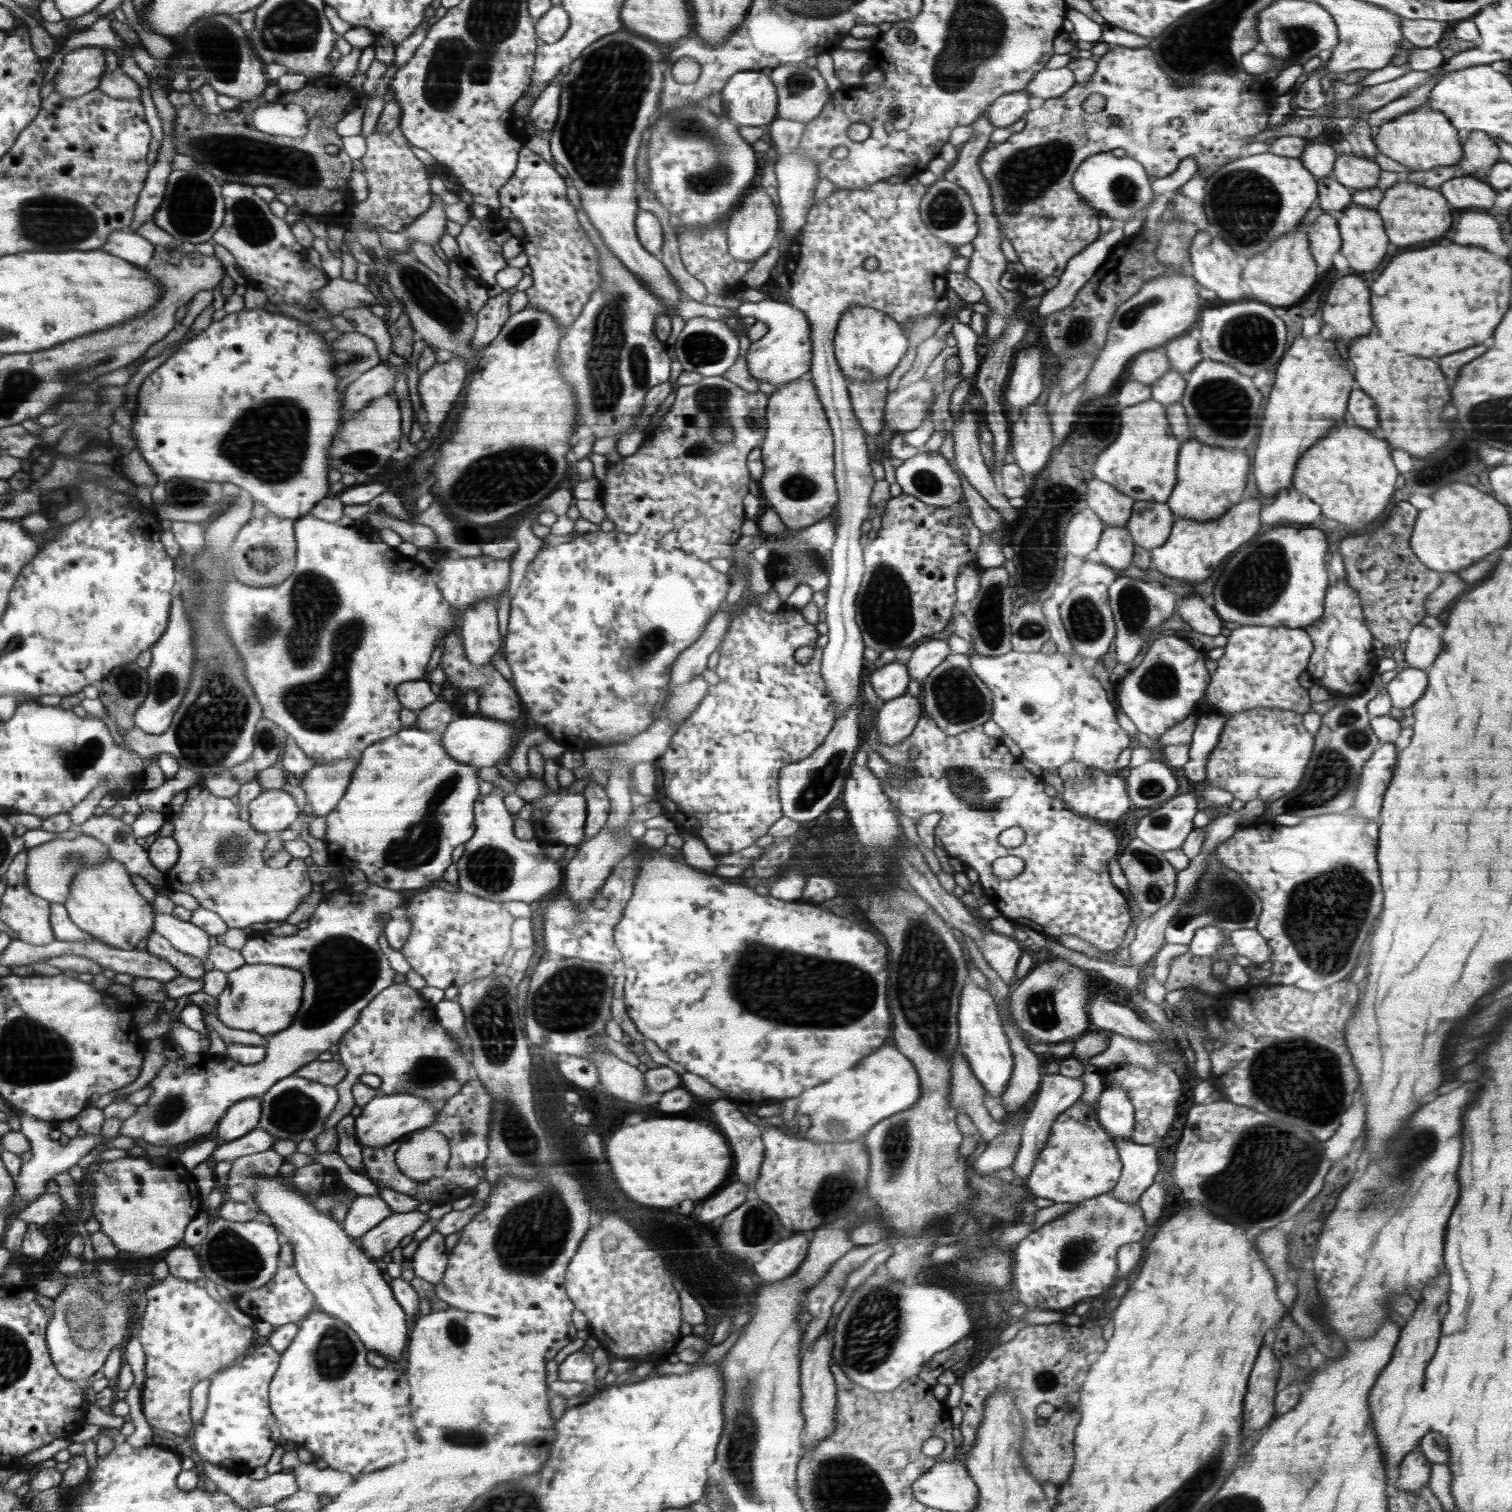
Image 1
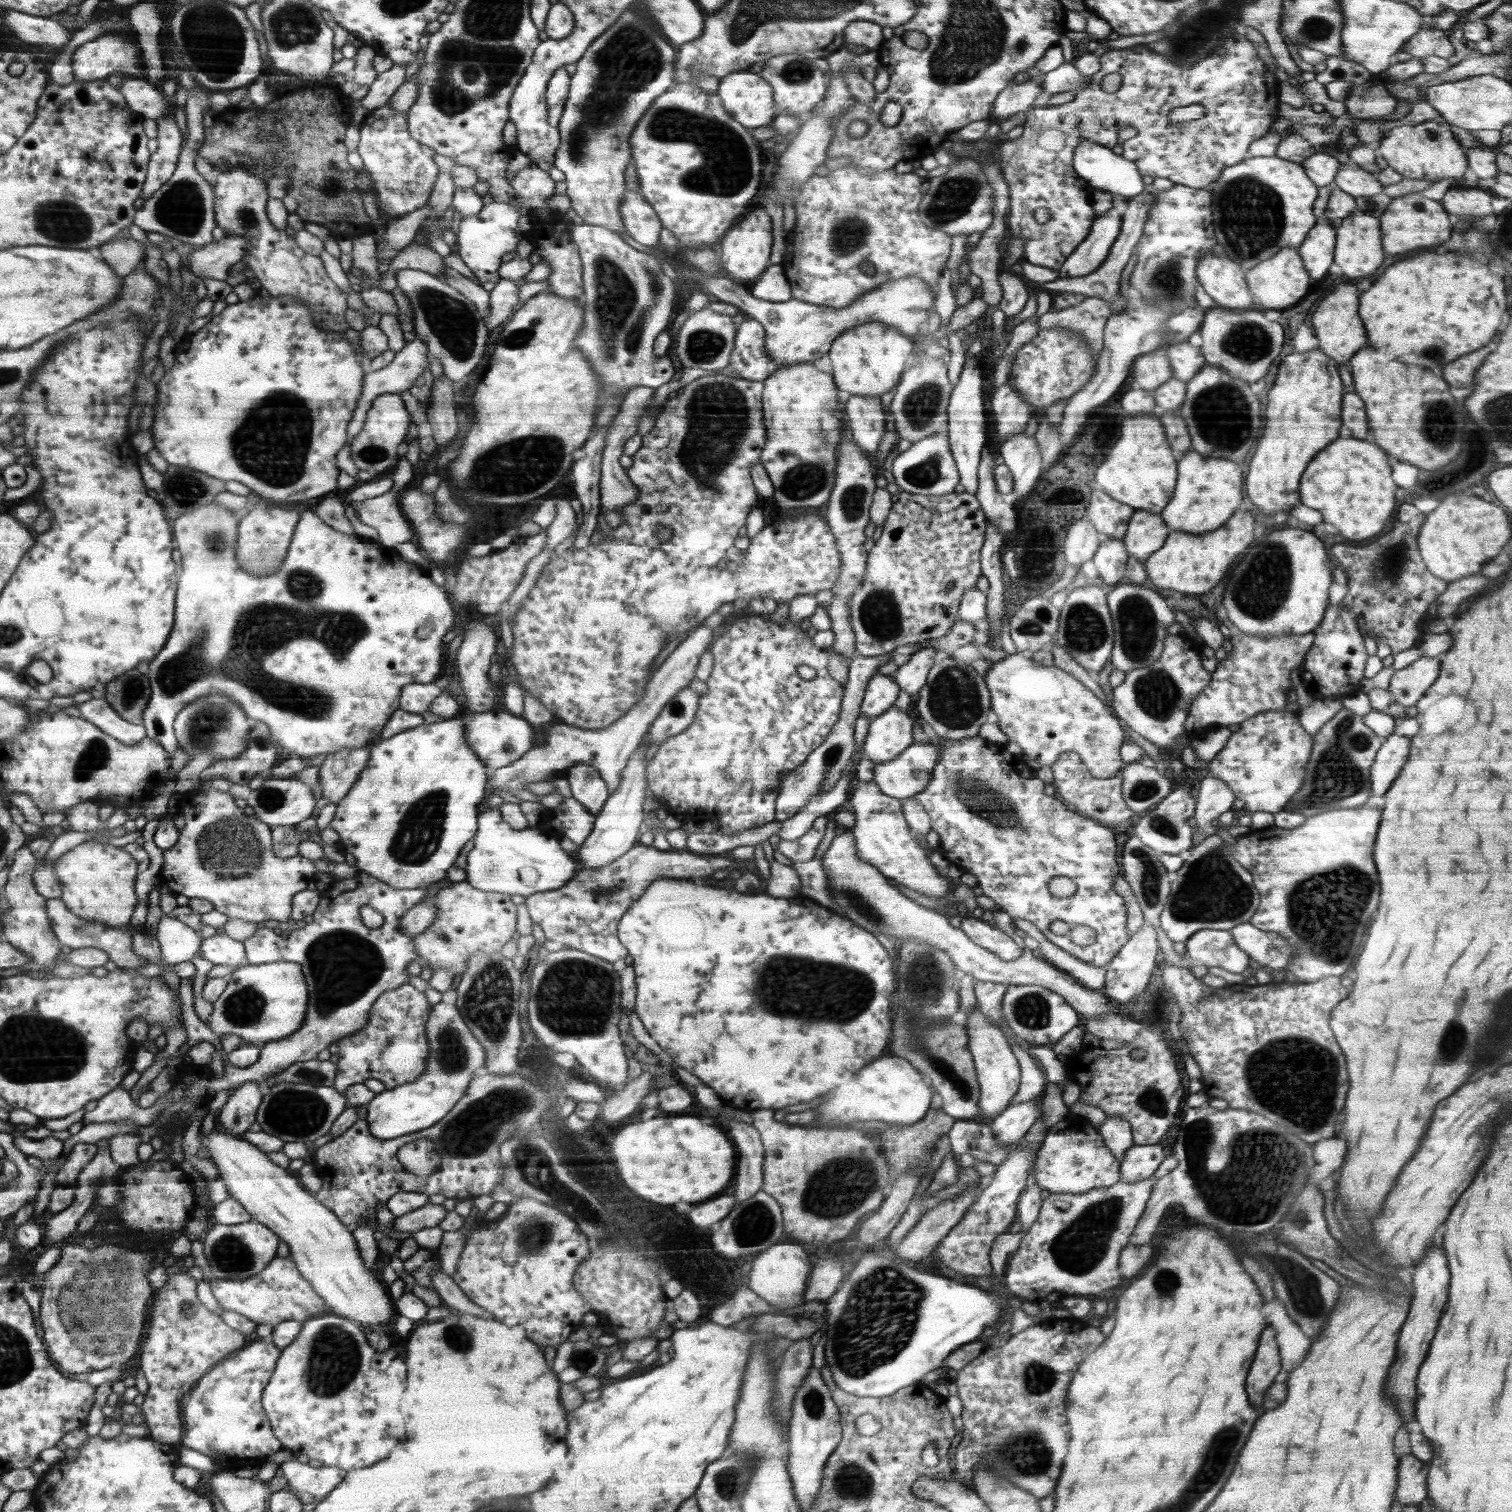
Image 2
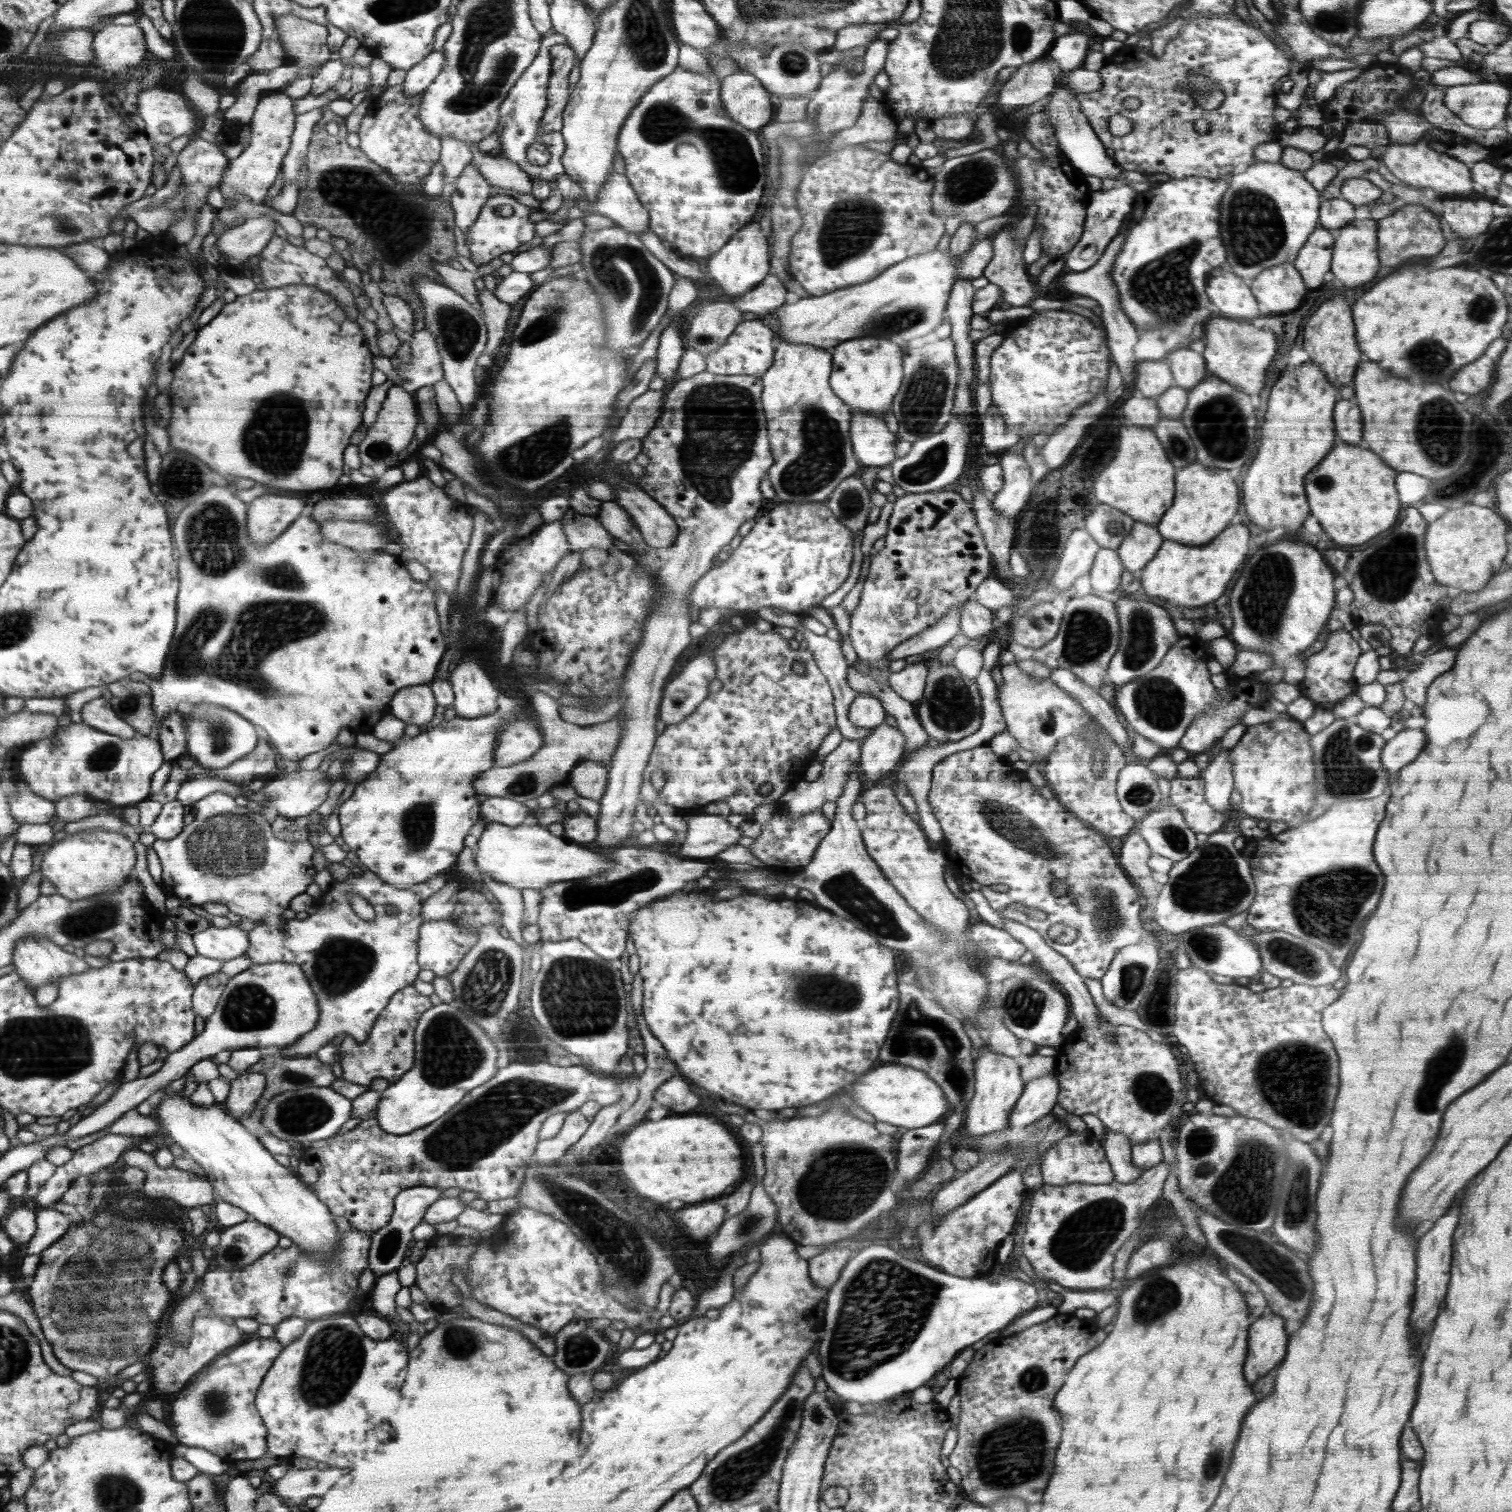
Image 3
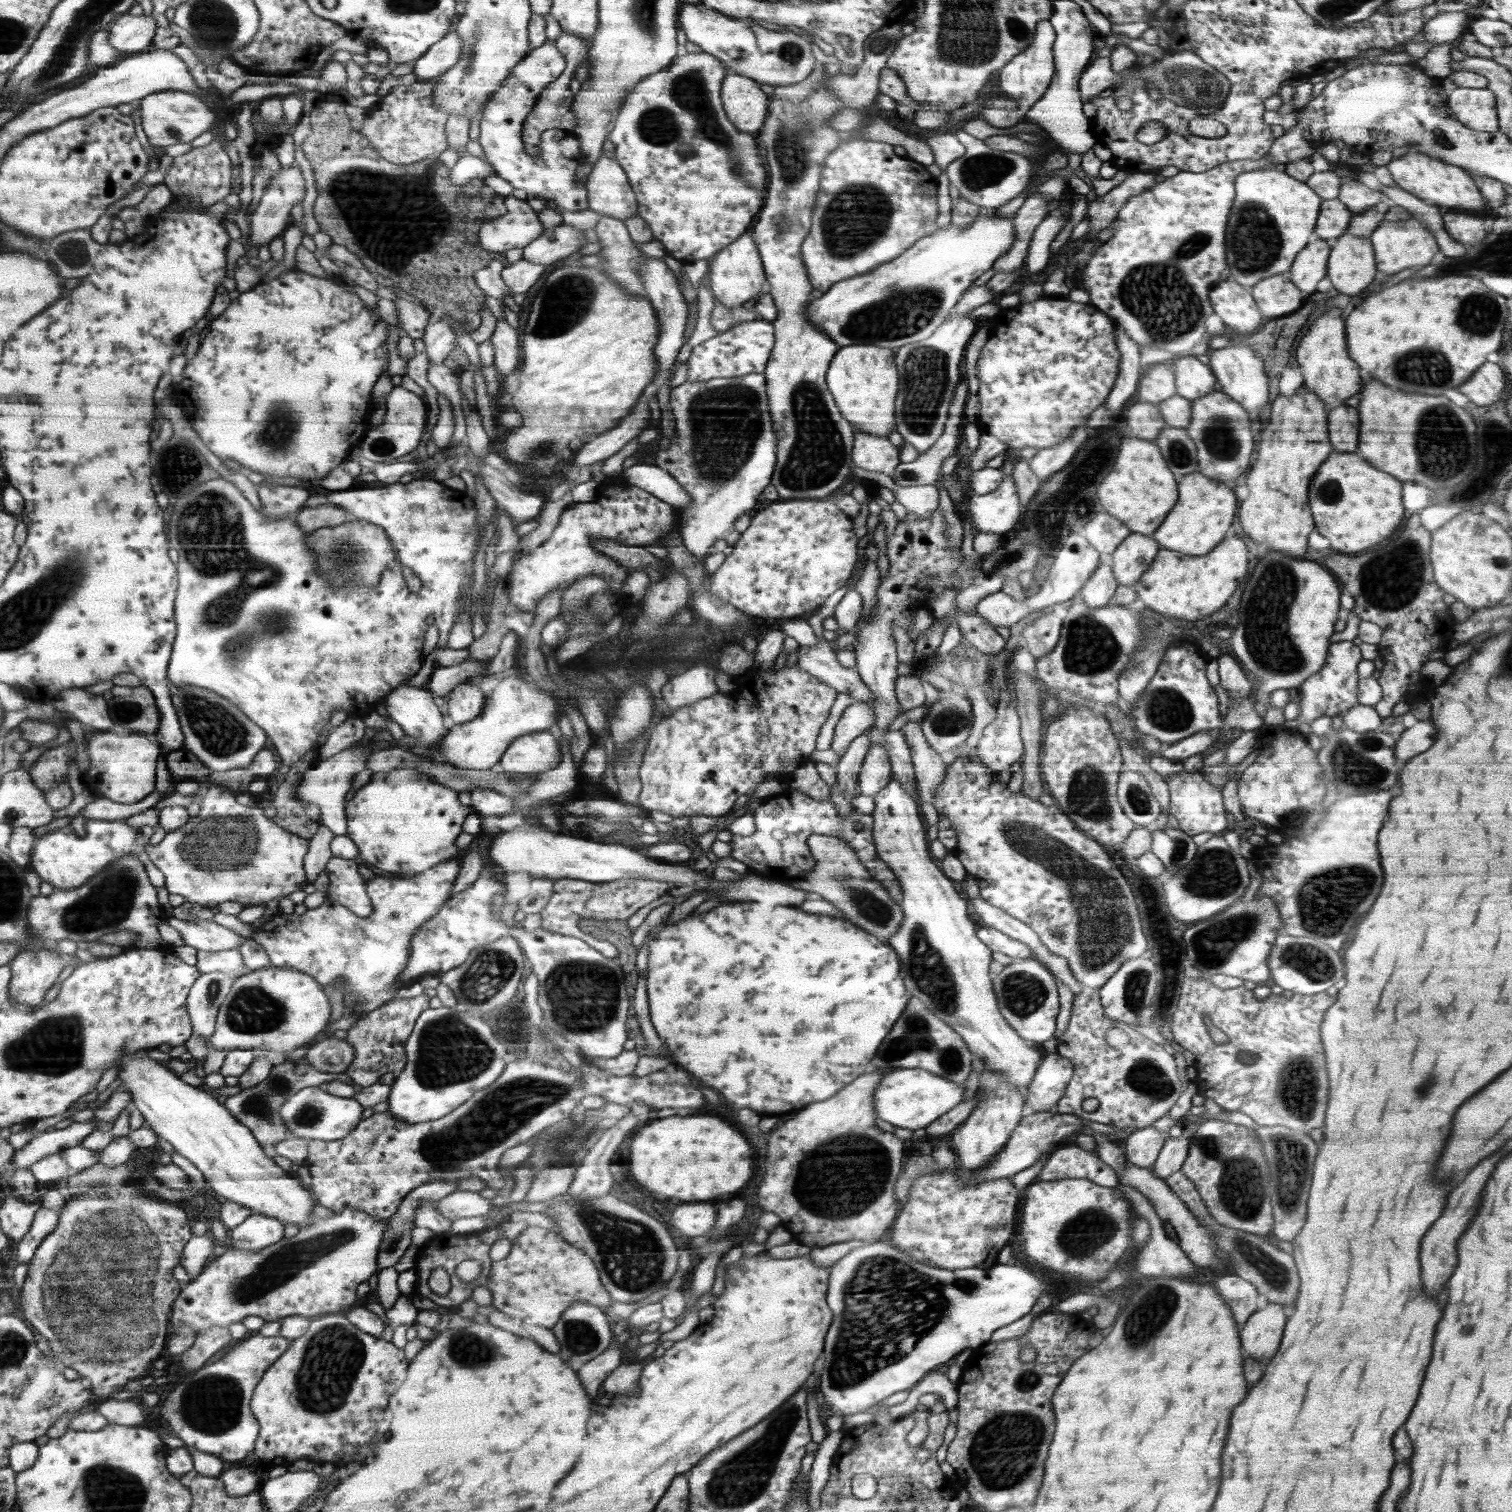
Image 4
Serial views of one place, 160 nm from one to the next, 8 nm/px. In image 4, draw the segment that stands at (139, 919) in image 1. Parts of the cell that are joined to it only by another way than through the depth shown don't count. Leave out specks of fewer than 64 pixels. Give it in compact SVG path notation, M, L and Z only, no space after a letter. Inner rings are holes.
M90 818L37 838L29 866L43 882L59 890L72 891L85 886L88 880L102 873L108 867L108 862L130 854L134 840L136 830L123 819L109 821Z

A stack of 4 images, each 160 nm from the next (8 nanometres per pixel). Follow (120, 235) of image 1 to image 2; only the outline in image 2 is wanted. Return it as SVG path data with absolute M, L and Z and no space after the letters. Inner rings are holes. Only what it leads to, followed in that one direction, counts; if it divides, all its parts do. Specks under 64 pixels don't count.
M132 238L109 241L99 249L102 258L110 260L110 264L118 268L118 276L128 276L132 270L136 270L146 254L146 245Z

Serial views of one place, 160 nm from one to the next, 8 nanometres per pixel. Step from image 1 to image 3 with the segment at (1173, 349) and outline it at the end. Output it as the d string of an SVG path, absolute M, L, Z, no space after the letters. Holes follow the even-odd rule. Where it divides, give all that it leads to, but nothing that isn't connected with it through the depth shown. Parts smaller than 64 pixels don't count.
M1184 345L1168 353L1164 360L1169 363L1174 384L1187 391L1210 375L1203 355Z

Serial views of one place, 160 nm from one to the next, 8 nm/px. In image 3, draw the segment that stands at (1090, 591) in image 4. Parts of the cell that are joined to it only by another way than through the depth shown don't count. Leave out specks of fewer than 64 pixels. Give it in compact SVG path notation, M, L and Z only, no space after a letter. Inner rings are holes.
M1101 548L1093 560L1090 569L1090 580L1094 594L1114 596L1114 591L1119 587L1123 573L1123 564L1114 549Z

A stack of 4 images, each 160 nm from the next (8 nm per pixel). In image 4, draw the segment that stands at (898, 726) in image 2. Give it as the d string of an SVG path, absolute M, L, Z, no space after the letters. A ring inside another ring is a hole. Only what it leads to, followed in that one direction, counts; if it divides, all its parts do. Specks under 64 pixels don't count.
M872 744L859 772L859 794L864 794L864 796L875 795L891 781L892 776L886 749L880 744Z

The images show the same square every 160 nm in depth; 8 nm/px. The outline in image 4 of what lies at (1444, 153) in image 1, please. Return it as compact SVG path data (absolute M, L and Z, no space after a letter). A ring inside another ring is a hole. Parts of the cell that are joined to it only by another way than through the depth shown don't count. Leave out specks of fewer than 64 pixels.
M1409 151L1408 154L1392 159L1386 168L1398 187L1408 190L1412 195L1416 194L1418 198L1431 200L1432 203L1446 208L1462 208L1470 212L1484 210L1487 200L1482 198L1474 176L1459 166L1443 163L1442 160L1421 152Z

